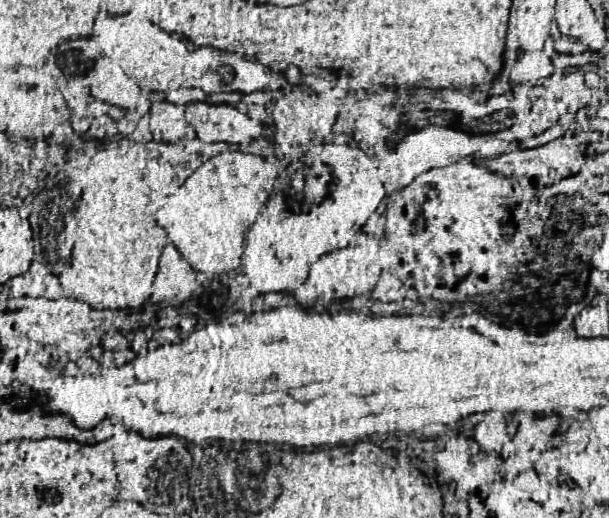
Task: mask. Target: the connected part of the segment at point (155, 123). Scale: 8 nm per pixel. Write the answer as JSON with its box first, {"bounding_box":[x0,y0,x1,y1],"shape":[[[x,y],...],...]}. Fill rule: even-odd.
{"bounding_box":[149,101,189,145],"shape":[[[159,101],[153,105],[149,113],[149,125],[155,141],[167,145],[183,141],[189,133],[189,125],[185,121],[185,107],[169,101]]]}

